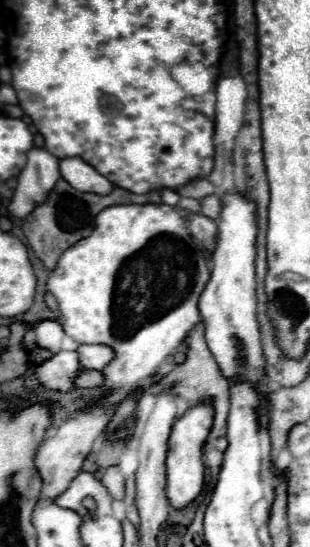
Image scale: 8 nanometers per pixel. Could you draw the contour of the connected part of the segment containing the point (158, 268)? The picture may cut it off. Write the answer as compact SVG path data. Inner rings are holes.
M168 204L108 206L96 216L92 234L64 250L48 276L46 290L56 298L58 316L70 338L78 344L108 344L114 348L116 360L104 368L106 382L112 384L112 392L104 398L104 406L120 404L142 378L154 376L160 364L180 348L186 334L200 322L198 298L208 278L210 268L202 250L192 244L184 218Z

